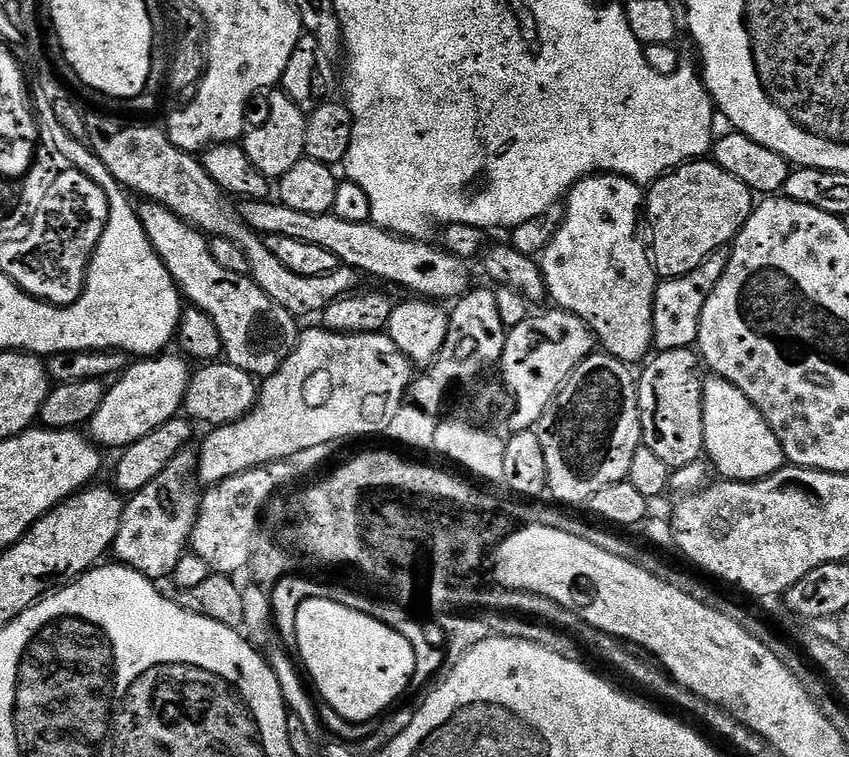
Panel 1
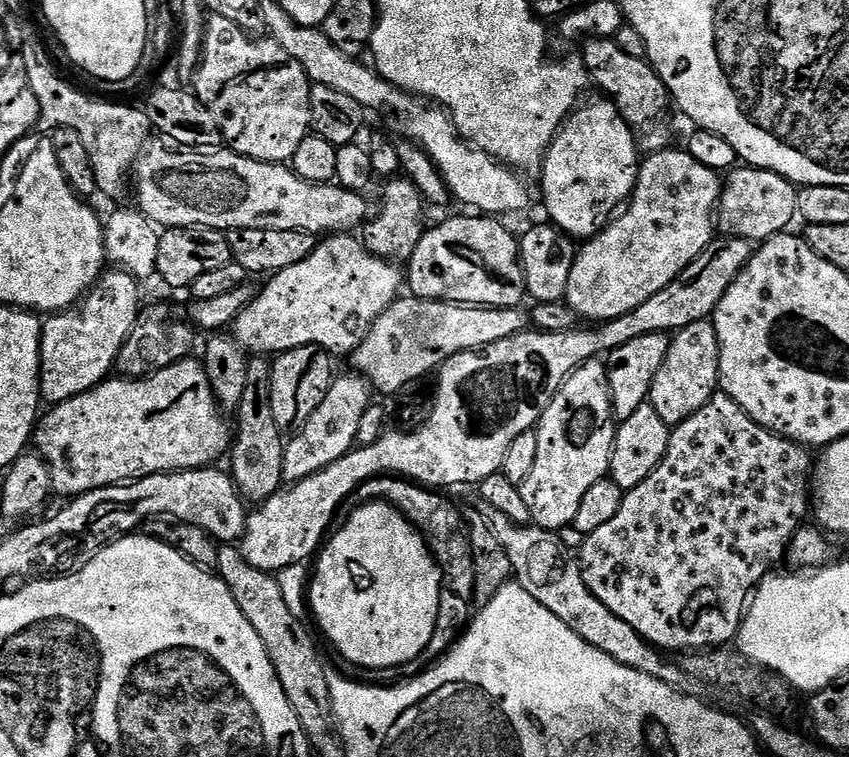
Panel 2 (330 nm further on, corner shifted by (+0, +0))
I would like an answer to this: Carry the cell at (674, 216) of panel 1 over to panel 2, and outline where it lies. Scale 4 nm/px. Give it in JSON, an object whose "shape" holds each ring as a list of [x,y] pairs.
{"shape":[[[740,166],[727,179],[723,181],[720,203],[718,205],[718,228],[719,231],[720,228],[724,231],[721,233],[725,237],[747,240],[749,242],[763,242],[769,240],[771,236],[781,235],[787,229],[784,227],[792,219],[794,221],[797,219],[796,198],[798,192],[792,181],[785,176],[780,176],[777,172],[767,172],[764,168]]]}

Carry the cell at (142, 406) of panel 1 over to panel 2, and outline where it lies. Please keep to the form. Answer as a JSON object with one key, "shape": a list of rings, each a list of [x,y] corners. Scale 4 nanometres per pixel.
{"shape":[[[332,234],[321,239],[315,250],[298,266],[275,273],[256,299],[240,312],[234,325],[234,339],[248,354],[279,354],[292,348],[321,348],[324,352],[339,358],[355,353],[356,349],[372,329],[372,323],[401,295],[402,272],[397,265],[379,260],[364,251],[363,244],[352,234]]]}

